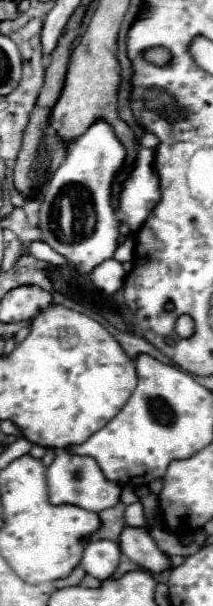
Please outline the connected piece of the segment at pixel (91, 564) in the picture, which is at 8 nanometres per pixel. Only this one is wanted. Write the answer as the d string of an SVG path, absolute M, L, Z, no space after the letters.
M99 539L99 541L89 541L83 557L81 557L81 567L85 573L93 575L95 579L107 579L115 573L119 565L119 545L109 539Z

